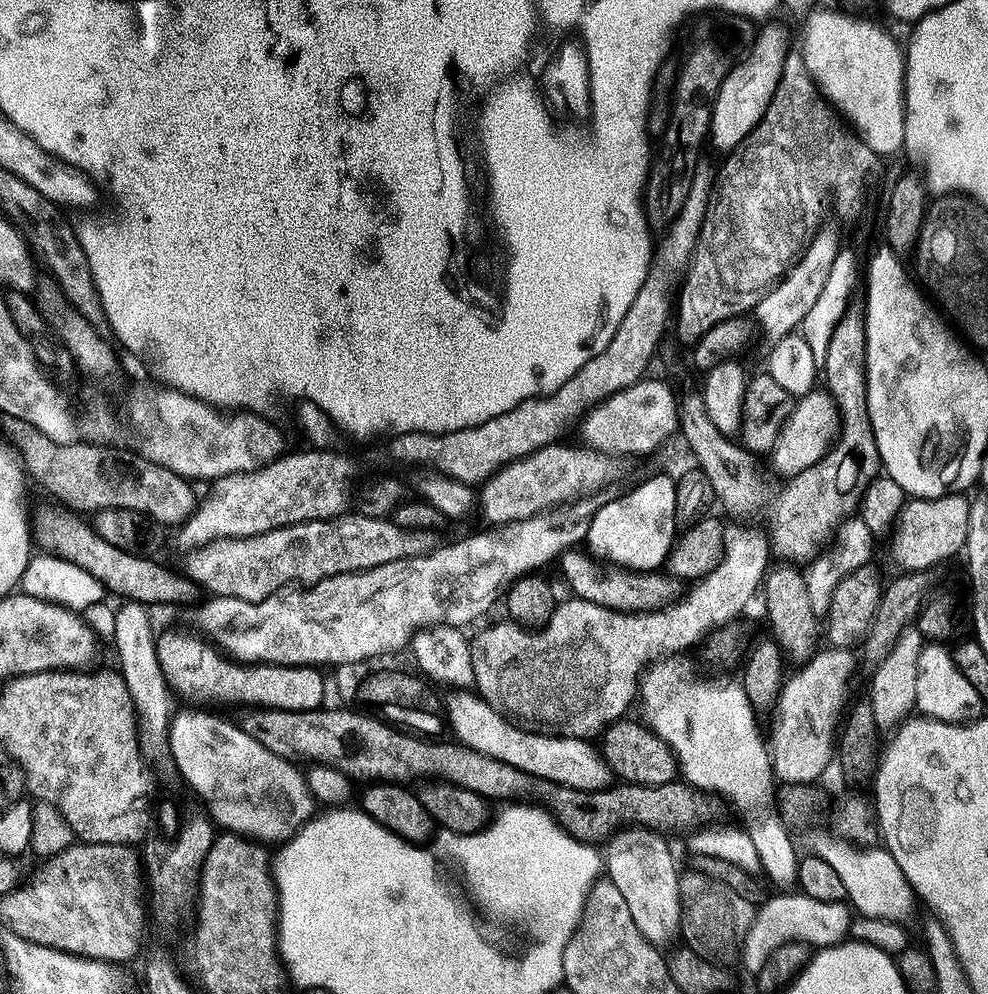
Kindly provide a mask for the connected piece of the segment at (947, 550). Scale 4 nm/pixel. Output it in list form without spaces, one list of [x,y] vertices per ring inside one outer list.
[[[959,492],[933,500],[909,499],[895,520],[890,536],[892,560],[898,569],[905,573],[933,569],[936,564],[949,561],[950,556],[959,557],[965,551],[970,508],[969,497]]]

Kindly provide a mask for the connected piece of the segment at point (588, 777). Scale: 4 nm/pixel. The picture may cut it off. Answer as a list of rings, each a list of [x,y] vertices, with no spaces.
[[[456,690],[452,697],[446,700],[446,720],[452,723],[452,732],[457,741],[465,748],[486,754],[490,758],[496,758],[498,762],[506,762],[518,770],[522,770],[531,776],[537,776],[540,780],[549,780],[562,786],[570,786],[587,792],[599,792],[607,789],[613,783],[614,775],[601,753],[591,748],[587,739],[579,740],[573,736],[548,736],[545,732],[529,732],[519,724],[507,720],[502,713],[495,712],[491,706],[479,694],[472,690]]]

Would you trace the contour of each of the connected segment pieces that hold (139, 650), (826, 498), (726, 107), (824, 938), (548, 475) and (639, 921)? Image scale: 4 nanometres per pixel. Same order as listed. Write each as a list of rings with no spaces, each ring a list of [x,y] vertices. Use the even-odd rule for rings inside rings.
[[[135,602],[121,603],[116,612],[116,621],[112,624],[112,636],[116,639],[116,652],[120,655],[119,671],[126,686],[130,690],[130,698],[136,707],[136,722],[140,730],[140,746],[145,753],[168,751],[168,725],[172,723],[174,693],[169,688],[162,674],[162,666],[158,666],[156,657],[157,633],[152,632],[152,620],[148,617],[149,609]],[[148,699],[154,699],[149,702]]]
[[[852,302],[841,320],[838,322],[830,338],[829,348],[826,350],[822,361],[822,380],[826,383],[828,392],[836,402],[840,413],[840,428],[838,439],[828,449],[825,456],[814,466],[802,470],[796,476],[791,477],[790,482],[784,488],[784,493],[776,500],[772,508],[772,517],[768,520],[766,535],[773,553],[776,552],[784,562],[811,562],[822,551],[823,540],[833,535],[844,520],[851,517],[859,509],[860,499],[870,486],[870,482],[876,479],[881,471],[878,446],[874,442],[874,434],[868,417],[868,403],[866,402],[866,330],[864,329],[864,306],[860,302]]]
[[[765,23],[757,31],[756,41],[737,60],[730,74],[722,78],[722,86],[718,86],[718,94],[712,99],[710,144],[713,144],[721,154],[727,154],[747,141],[758,122],[762,122],[770,106],[770,98],[774,98],[774,90],[778,88],[782,66],[788,57],[790,45],[783,26],[772,23]]]
[[[803,892],[777,893],[774,897],[771,895],[757,907],[755,918],[744,936],[744,943],[740,948],[744,970],[752,976],[758,976],[769,957],[784,944],[797,943],[821,949],[843,943],[849,935],[851,921],[851,907],[843,901],[822,902]]]
[[[565,442],[548,444],[521,460],[512,460],[478,488],[478,508],[494,526],[530,519],[574,500],[600,494],[607,484],[624,476],[625,461],[618,456],[601,455],[587,446],[571,448]]]
[[[625,826],[607,841],[602,852],[602,864],[607,879],[618,886],[630,914],[634,917],[634,926],[650,943],[665,946],[680,936],[682,919],[682,899],[680,900],[680,872],[676,869],[676,860],[672,857],[672,848],[665,837],[650,828]]]

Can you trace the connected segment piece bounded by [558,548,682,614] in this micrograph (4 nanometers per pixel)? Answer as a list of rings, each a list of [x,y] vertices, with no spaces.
[[[573,548],[563,552],[558,560],[562,572],[572,588],[571,592],[577,599],[594,602],[603,608],[614,609],[617,612],[659,612],[667,604],[674,604],[682,596],[681,581],[660,570],[651,572],[634,572],[620,565],[602,567],[589,553]]]

